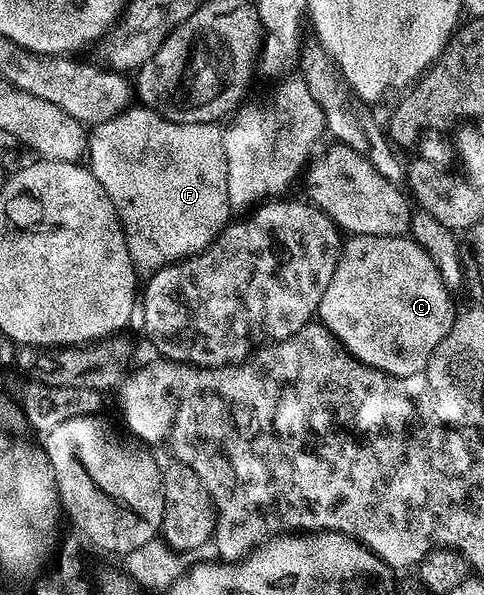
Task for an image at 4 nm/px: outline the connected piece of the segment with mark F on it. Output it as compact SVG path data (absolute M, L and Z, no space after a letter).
M142 104L128 105L122 113L99 123L90 131L89 168L93 176L101 180L101 188L109 192L109 200L113 200L113 208L123 225L129 256L136 271L154 272L204 250L232 221L233 207L229 200L223 132L224 127L213 122L170 122L158 110L148 110Z

